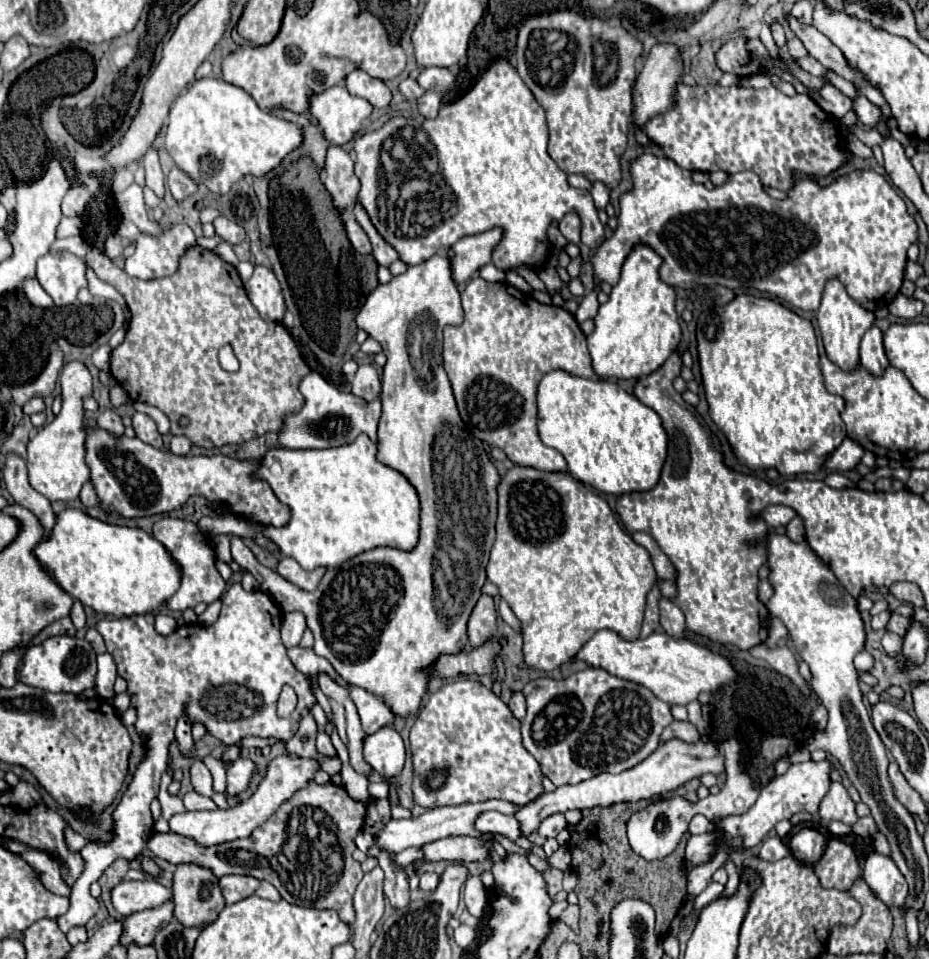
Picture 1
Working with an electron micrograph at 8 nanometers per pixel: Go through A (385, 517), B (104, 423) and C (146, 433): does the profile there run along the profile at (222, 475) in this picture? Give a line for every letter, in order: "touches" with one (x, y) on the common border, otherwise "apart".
A: touches (276, 499)
B: touches (108, 431)
C: touches (148, 443)

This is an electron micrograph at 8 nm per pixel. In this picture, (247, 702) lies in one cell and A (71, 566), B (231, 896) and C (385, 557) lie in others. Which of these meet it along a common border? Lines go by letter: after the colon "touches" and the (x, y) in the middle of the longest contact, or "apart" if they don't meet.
A: touches (132, 614)
B: apart
C: touches (271, 600)

